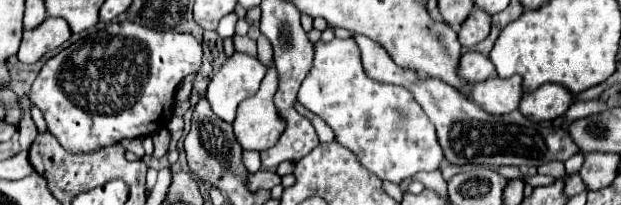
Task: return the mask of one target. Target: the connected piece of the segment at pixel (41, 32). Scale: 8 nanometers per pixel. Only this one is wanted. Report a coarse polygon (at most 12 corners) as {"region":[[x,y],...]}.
{"region":[[63,18],[23,32],[19,62],[35,64],[71,36]]}

